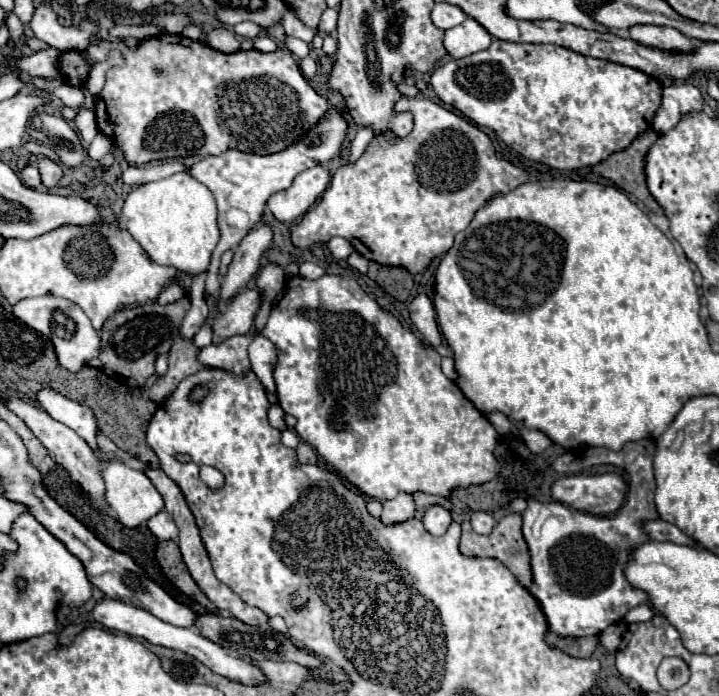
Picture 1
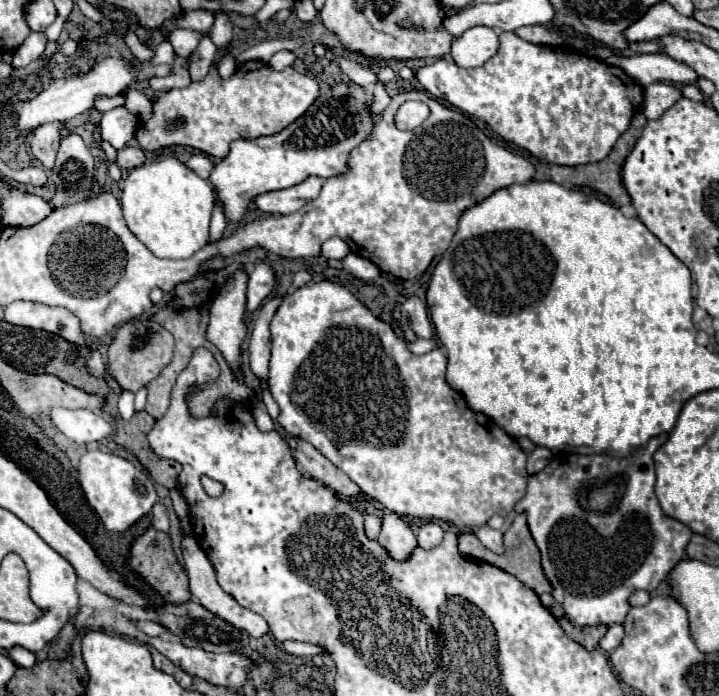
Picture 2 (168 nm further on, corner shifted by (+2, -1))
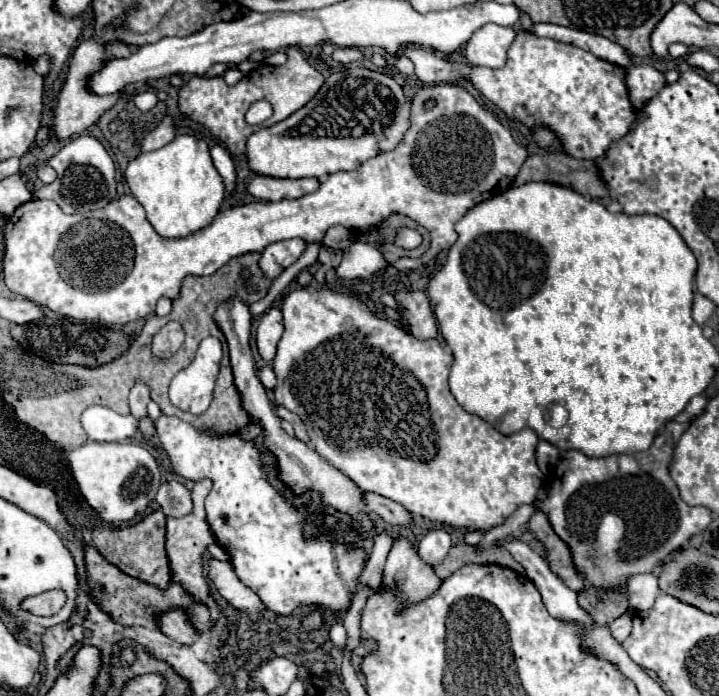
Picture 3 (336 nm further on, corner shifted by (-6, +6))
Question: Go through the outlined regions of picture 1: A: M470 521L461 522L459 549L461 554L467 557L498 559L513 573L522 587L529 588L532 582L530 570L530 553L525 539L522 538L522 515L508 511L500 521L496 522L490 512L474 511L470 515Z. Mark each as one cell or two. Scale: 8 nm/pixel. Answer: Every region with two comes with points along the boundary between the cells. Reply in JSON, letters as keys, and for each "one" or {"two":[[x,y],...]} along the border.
{"A":{"two":[[470,521],[471,527],[480,533],[487,533],[496,522]]}}

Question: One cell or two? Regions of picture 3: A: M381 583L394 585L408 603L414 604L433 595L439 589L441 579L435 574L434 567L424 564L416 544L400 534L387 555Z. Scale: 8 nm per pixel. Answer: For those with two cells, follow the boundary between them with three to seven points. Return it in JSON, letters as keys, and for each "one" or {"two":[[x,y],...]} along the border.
{"A":"one"}

